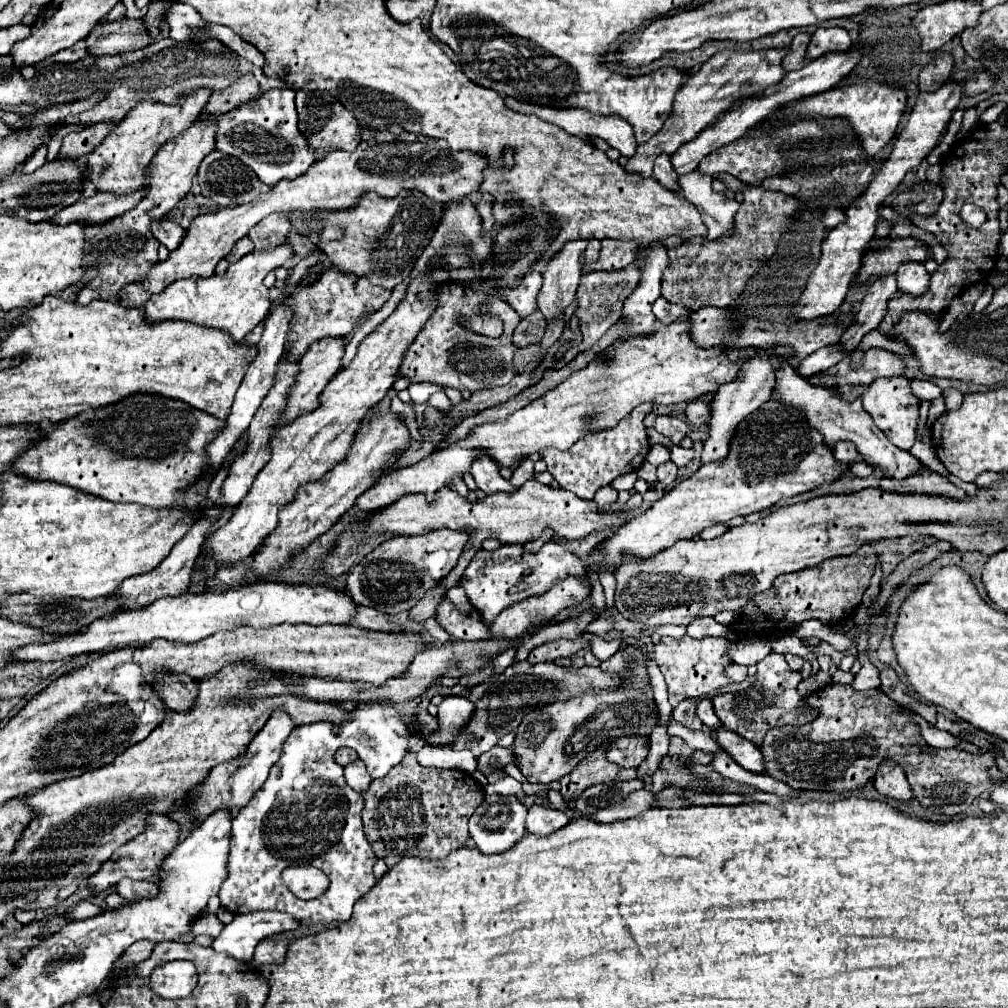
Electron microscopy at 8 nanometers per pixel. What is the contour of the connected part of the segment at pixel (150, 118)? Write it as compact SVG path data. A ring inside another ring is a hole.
M196 88L188 94L188 98L180 98L174 104L162 102L140 102L136 104L126 118L116 124L116 128L106 136L102 146L98 146L88 156L90 180L98 186L100 192L112 194L128 194L144 186L144 174L150 166L154 154L170 140L174 134L180 134L190 126L200 114L202 106L206 106L210 98L210 88Z

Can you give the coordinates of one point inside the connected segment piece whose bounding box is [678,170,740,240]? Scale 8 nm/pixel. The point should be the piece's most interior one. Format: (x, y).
(718, 212)

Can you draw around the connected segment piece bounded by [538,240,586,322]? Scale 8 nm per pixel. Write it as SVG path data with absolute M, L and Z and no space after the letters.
M580 240L566 242L566 246L562 246L562 250L558 250L558 254L546 264L538 294L538 308L548 322L564 312L564 308L570 306L576 296L584 266L584 248L586 246L580 246Z

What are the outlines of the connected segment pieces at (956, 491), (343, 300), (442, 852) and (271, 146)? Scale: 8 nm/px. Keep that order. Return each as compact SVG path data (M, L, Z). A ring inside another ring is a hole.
M924 468L908 476L906 480L892 480L884 476L880 480L880 488L888 492L900 492L900 494L918 492L918 494L936 494L936 496L948 496L948 498L960 498L960 500L966 498L966 492L962 488L954 486L944 476L932 474L930 470L924 470Z
M326 268L320 278L308 286L302 286L302 290L294 296L294 326L290 326L290 354L288 360L298 360L310 344L324 336L346 336L354 330L356 322L364 314L372 314L384 306L384 302L390 298L390 290L382 286L372 286L366 276L356 274L344 274L336 268ZM316 294L316 296L314 296ZM314 296L314 298L312 298ZM302 306L308 306L310 310L302 310Z
M398 764L380 780L372 780L370 788L364 792L364 832L366 838L378 858L386 862L386 866L396 866L404 856L416 856L426 860L446 858L452 850L466 846L468 840L468 818L484 800L482 786L462 770L440 770L440 768L424 768L420 764Z
M270 90L264 92L262 98L254 102L254 106L244 106L232 110L230 114L210 118L208 122L214 122L218 126L216 148L242 160L256 172L258 180L268 186L274 186L284 178L294 180L302 176L316 162L316 152L308 150L306 140L302 140L302 134L298 130L294 96L294 90Z

